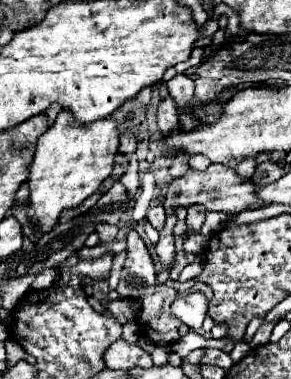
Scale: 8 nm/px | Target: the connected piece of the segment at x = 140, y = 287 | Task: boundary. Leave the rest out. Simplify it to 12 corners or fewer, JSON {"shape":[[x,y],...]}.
{"shape":[[137,235],[117,293],[139,303],[137,325],[159,347],[179,341],[169,307],[177,291],[157,283],[153,259]]}

